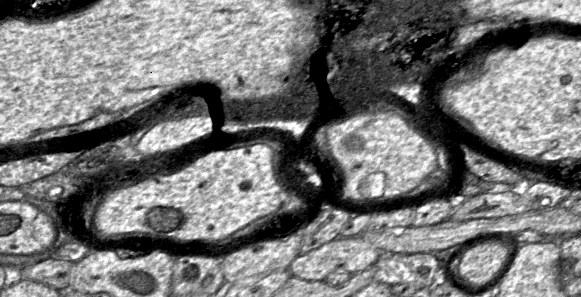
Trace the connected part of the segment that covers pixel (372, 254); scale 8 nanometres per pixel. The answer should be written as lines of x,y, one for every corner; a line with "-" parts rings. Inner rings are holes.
362,236
338,237
321,247
314,249
306,254
300,254
290,264
288,270
291,276
307,281
324,281
333,272
349,272
356,274
373,266
382,252
371,243
363,239

